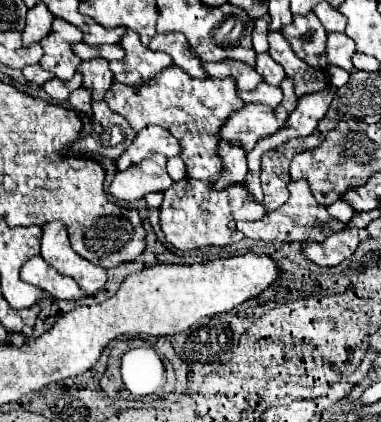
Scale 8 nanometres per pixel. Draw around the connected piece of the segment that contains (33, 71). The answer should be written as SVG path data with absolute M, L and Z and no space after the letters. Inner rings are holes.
M34 64L34 66L26 66L26 68L22 70L22 74L26 76L28 82L34 82L34 84L38 84L38 86L42 86L46 80L52 78L52 74L50 74L48 70L40 68L38 64Z

